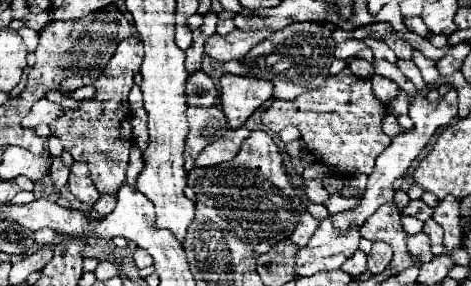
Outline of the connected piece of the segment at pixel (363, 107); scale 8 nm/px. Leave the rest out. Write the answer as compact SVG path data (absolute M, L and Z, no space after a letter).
M344 68L336 76L328 76L326 82L294 100L274 100L274 104L262 114L262 124L280 132L286 126L296 126L302 134L306 150L316 158L316 162L336 166L342 176L352 176L356 172L370 174L378 154L390 144L390 136L382 132L380 120L386 114L386 106L378 102L372 94L370 80L358 78Z

